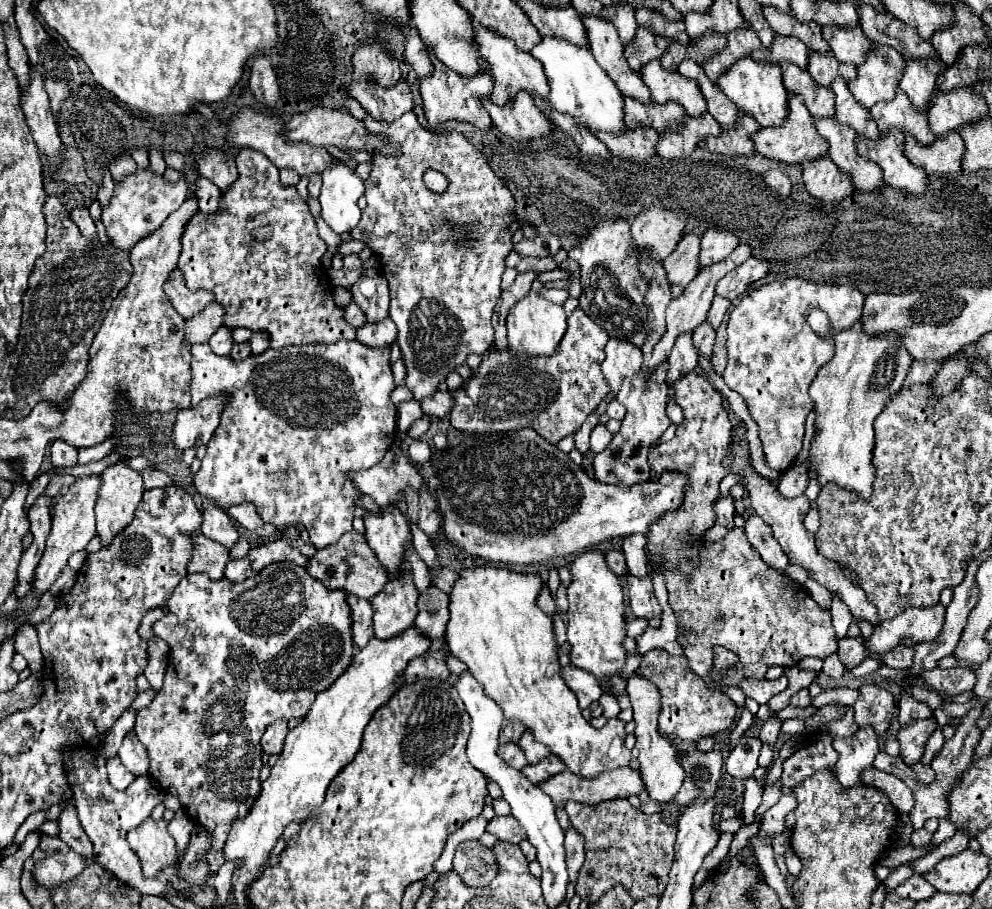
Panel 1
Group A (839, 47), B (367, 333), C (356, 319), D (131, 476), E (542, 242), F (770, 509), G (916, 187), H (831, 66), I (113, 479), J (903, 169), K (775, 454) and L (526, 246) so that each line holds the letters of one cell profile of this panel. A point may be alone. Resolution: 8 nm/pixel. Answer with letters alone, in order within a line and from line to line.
A
B
C
D I
E L
F
G J
H
K

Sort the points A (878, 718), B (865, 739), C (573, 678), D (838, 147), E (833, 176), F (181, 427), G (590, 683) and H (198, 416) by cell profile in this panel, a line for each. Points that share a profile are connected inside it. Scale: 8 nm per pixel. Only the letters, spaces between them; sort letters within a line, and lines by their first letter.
A
B
C G
D
E
F H

